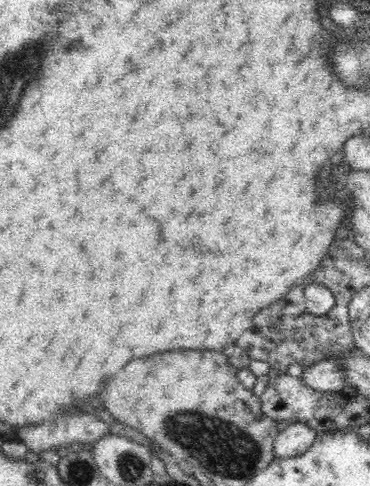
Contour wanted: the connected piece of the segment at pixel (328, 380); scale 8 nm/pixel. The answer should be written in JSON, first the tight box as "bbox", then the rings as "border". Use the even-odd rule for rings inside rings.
{"bbox":[302,359,346,392],"border":[[[324,359],[304,366],[302,381],[320,392],[339,392],[346,387],[346,371],[338,359]]]}

